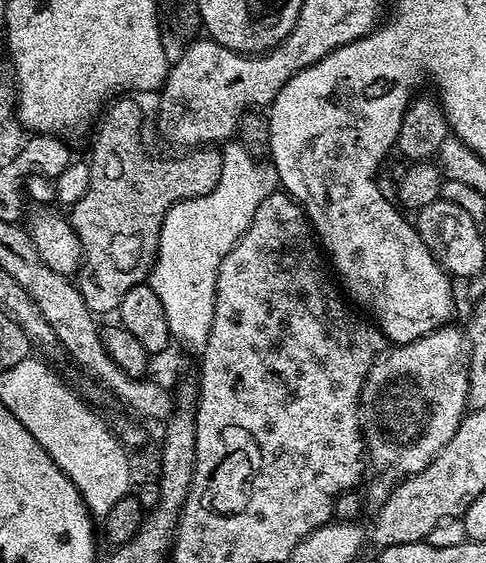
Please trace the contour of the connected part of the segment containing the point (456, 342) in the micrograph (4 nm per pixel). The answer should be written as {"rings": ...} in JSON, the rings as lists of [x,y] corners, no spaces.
{"rings":[[[441,327],[408,345],[389,348],[366,375],[360,419],[367,460],[380,468],[380,478],[368,489],[376,503],[383,502],[401,479],[425,469],[466,416],[470,350],[465,330],[452,328]]]}

